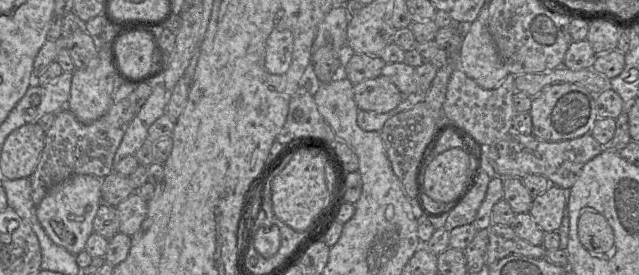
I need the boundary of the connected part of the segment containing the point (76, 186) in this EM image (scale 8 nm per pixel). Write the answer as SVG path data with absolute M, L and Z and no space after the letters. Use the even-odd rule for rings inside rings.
M74 175L54 185L37 207L37 218L50 239L73 255L85 250L88 238L94 232L93 220L102 204L101 186L103 178L95 175Z

